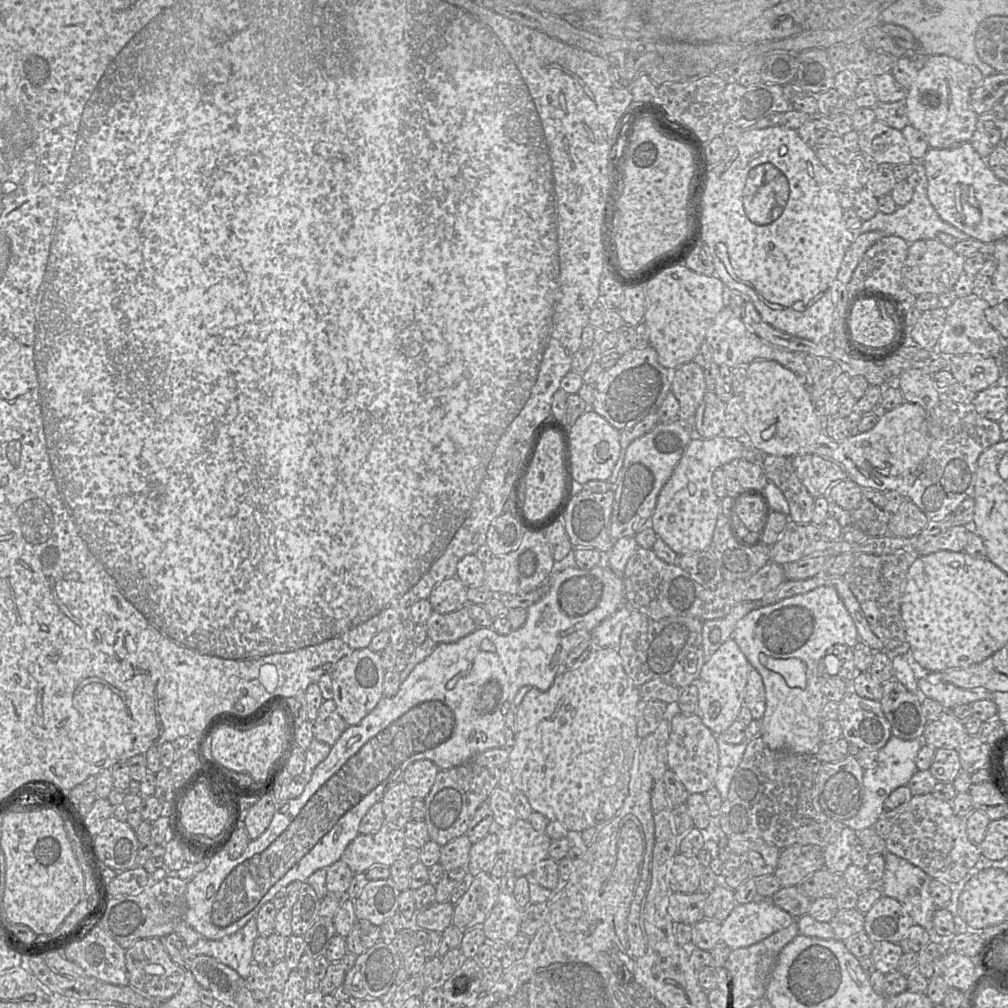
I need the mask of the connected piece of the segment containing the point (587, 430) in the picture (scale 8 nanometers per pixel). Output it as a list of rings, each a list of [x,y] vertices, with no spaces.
[[[592,409],[581,414],[568,431],[572,474],[576,483],[582,485],[592,480],[608,481],[620,457],[620,431]]]

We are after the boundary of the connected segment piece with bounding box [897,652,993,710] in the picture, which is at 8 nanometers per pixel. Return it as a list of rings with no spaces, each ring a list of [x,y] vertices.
[[[909,652],[897,656],[907,657],[909,665],[918,678],[918,687],[924,697],[938,701],[946,710],[959,704],[972,704],[979,700],[993,701],[993,692],[988,689],[965,689],[944,682],[930,683],[926,678],[930,672],[914,661]]]

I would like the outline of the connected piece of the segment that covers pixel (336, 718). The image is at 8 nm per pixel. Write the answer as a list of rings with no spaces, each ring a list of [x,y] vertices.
[[[327,699],[322,702],[313,722],[313,737],[332,746],[348,727],[338,712],[335,701]]]

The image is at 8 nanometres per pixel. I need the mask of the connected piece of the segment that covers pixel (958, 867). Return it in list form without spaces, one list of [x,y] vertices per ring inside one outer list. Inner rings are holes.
[[[931,793],[913,796],[910,799],[910,801],[904,805],[902,812],[898,815],[897,820],[893,825],[890,835],[886,838],[886,852],[895,854],[909,861],[913,865],[921,868],[932,879],[943,881],[948,884],[955,884],[956,882],[960,881],[968,873],[968,871],[976,864],[976,862],[981,856],[979,847],[973,845],[968,839],[964,818],[960,818],[954,814],[949,801],[944,801],[939,798],[936,798]]]

